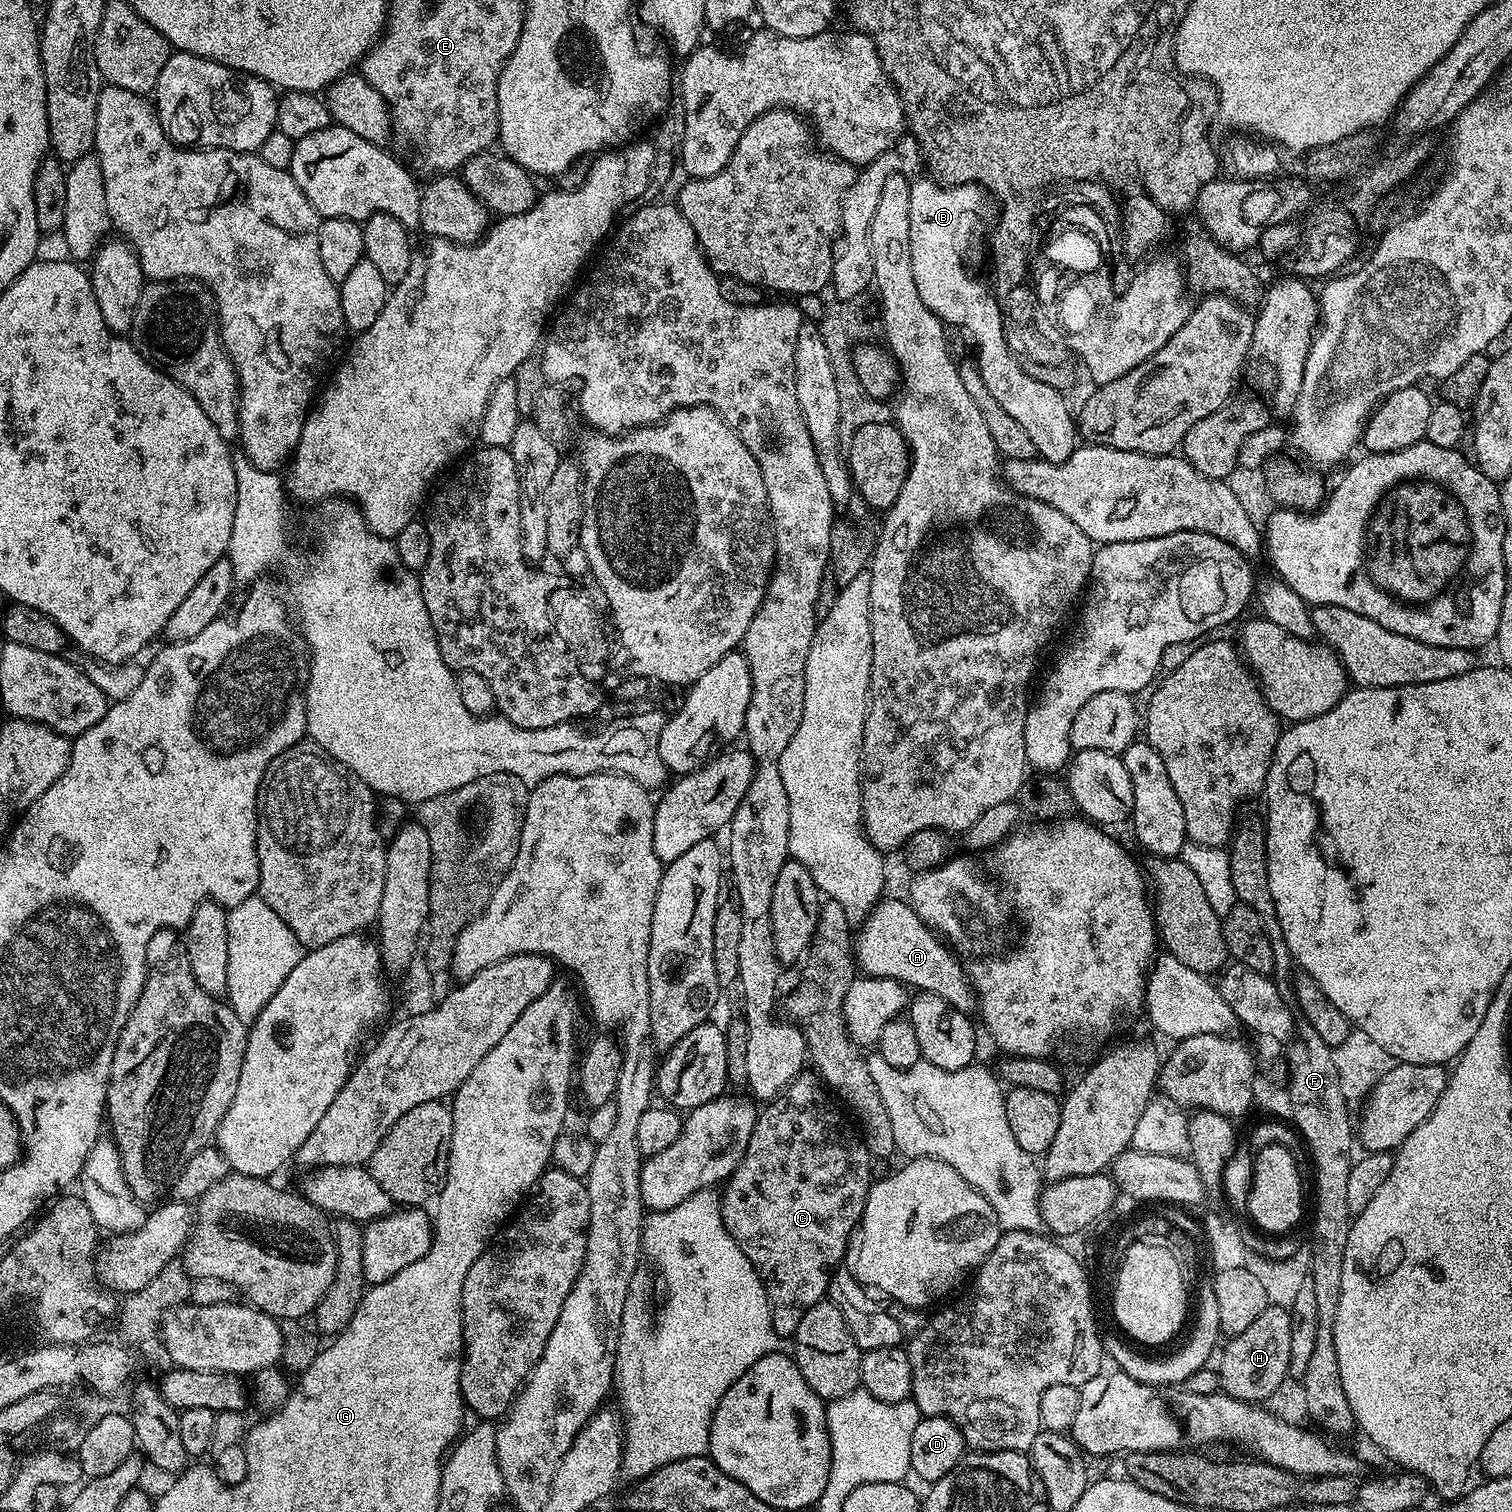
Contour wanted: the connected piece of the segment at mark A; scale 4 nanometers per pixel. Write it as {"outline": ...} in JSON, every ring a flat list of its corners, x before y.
{"outline":[[884,898,873,907,855,933,854,955,859,971,865,976,899,980,909,989,938,994,960,1012,971,1013,977,1007,976,992,965,965,963,968,956,961,957,953,924,925,907,899]]}

